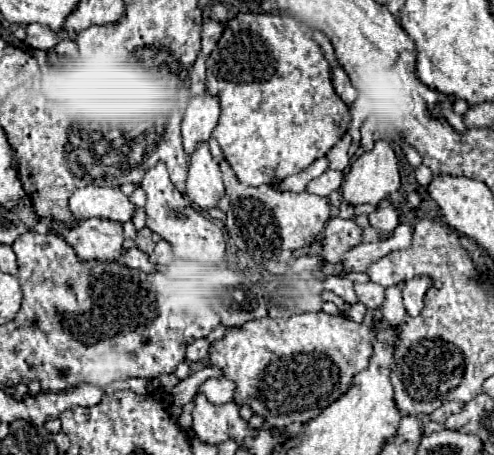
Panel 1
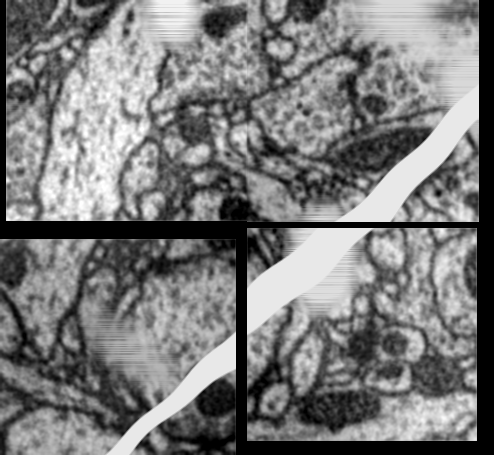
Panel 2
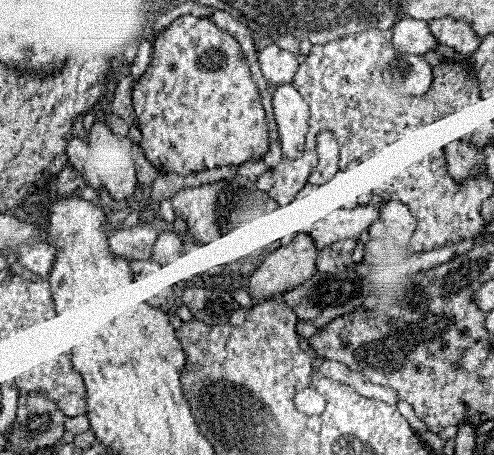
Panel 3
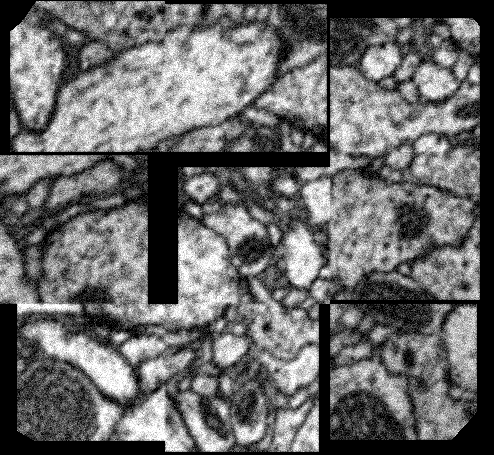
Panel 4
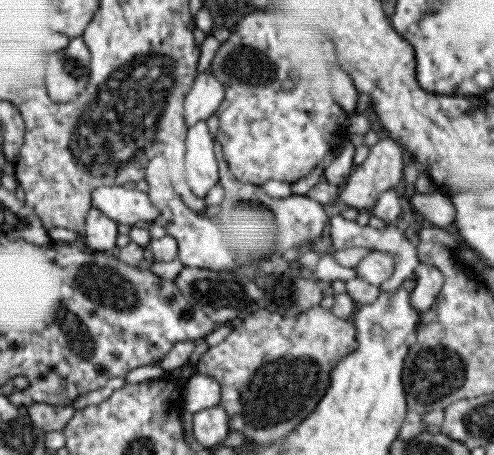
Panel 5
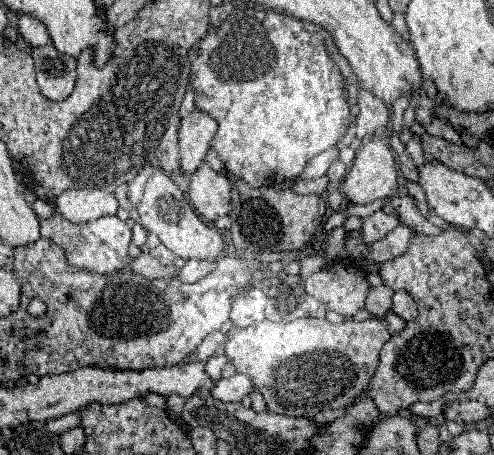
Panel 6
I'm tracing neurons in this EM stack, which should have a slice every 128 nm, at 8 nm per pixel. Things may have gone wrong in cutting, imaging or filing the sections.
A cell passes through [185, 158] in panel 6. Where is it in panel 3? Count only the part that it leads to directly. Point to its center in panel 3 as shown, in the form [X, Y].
[277, 66]

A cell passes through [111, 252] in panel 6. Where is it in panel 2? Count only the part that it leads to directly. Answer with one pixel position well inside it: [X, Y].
[388, 250]

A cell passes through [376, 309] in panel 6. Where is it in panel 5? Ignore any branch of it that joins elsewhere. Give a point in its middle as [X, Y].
[362, 293]

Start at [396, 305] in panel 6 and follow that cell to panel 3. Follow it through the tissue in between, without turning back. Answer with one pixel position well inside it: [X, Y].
[37, 257]

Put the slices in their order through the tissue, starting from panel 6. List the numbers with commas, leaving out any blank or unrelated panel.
6, 1, 5, 3, 2, 4

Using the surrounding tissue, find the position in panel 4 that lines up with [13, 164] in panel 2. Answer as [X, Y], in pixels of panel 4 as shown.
[142, 14]

